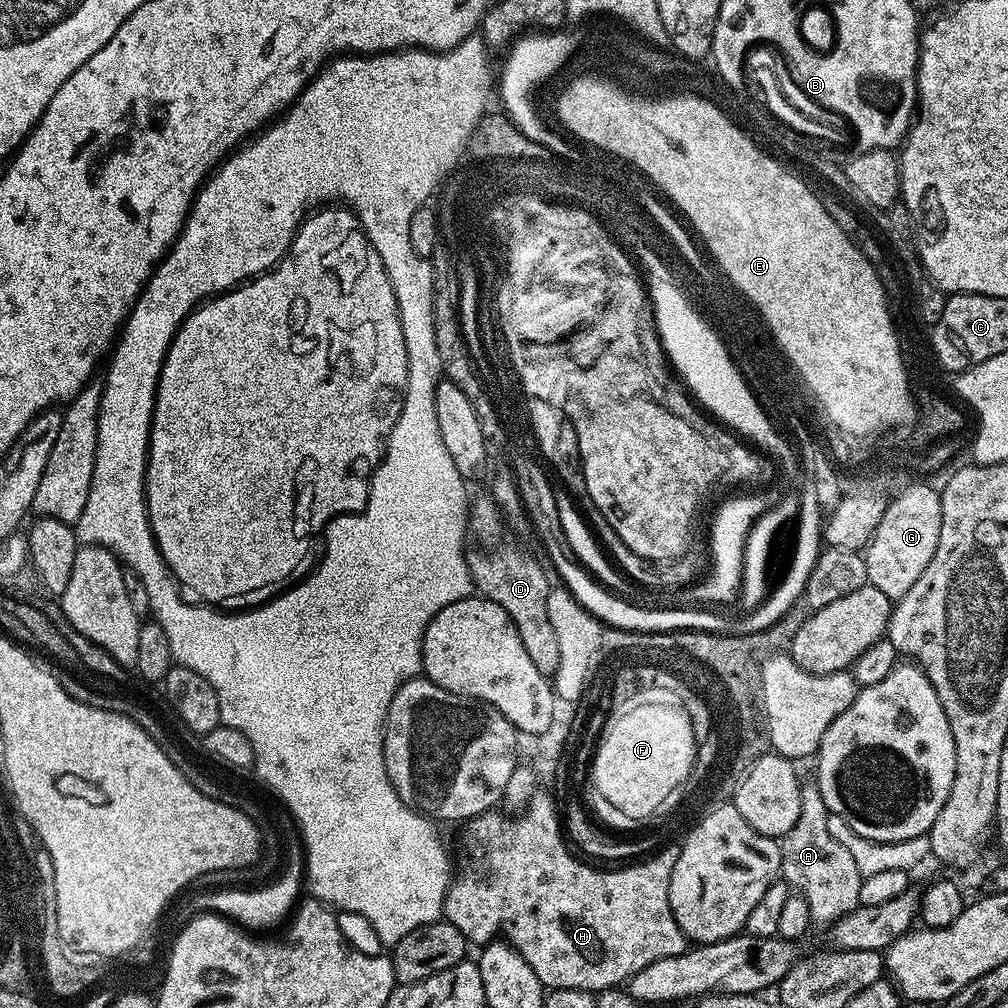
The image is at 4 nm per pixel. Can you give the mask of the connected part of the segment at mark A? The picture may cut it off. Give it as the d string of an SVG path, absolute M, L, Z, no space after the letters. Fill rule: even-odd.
M815 783L800 785L802 810L798 810L798 822L779 841L780 870L789 889L795 890L810 906L810 914L817 925L831 926L856 908L861 907L861 876L854 857L830 834L827 826L829 815L826 802Z

